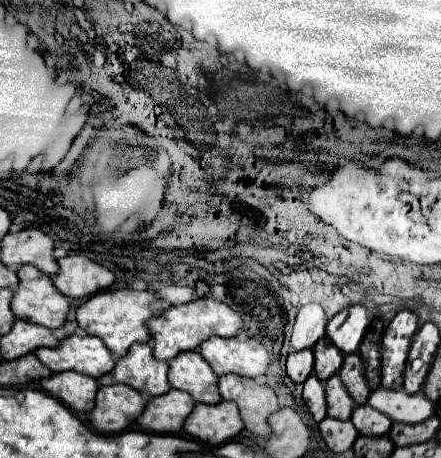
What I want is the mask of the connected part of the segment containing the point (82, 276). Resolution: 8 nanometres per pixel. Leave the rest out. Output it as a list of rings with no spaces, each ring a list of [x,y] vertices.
[[[68,255],[58,259],[58,265],[60,273],[54,275],[52,281],[64,295],[72,299],[102,293],[116,281],[116,275],[110,269],[84,255]]]

